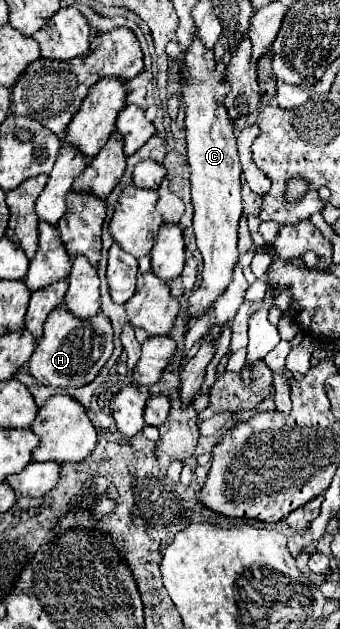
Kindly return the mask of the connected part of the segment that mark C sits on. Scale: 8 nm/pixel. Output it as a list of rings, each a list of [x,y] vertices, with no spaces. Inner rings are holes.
[[[193,33],[191,47],[185,51],[185,83],[183,83],[183,105],[185,105],[185,139],[189,159],[189,181],[191,181],[191,203],[195,209],[193,229],[197,247],[203,255],[203,281],[201,287],[189,297],[189,315],[197,317],[209,309],[219,295],[229,287],[233,279],[233,267],[237,263],[237,223],[243,213],[241,205],[241,163],[237,155],[237,139],[227,107],[223,105],[229,93],[223,71],[219,73],[219,61],[213,49],[207,49],[199,35]]]

